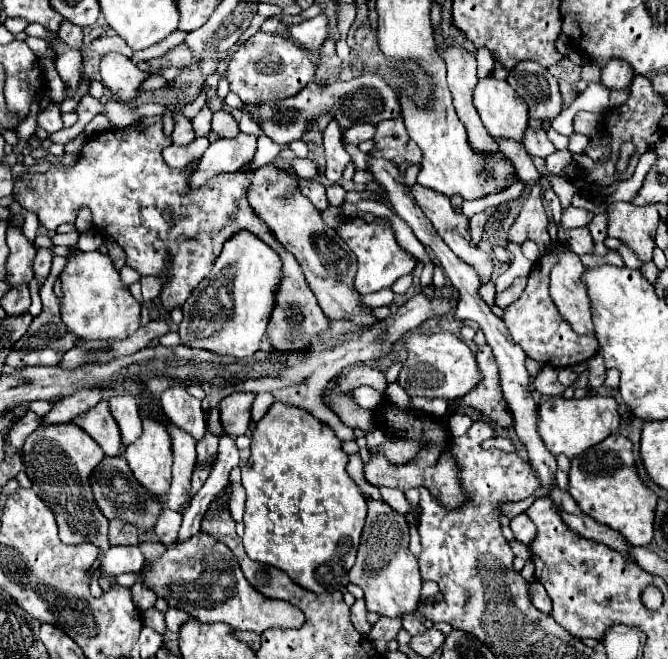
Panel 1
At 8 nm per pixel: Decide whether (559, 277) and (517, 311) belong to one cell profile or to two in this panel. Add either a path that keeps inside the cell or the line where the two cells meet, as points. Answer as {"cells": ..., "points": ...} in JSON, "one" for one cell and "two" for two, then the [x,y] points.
{"cells":"two","points":[[550,250],[556,251],[560,255],[559,262],[550,272],[550,296],[558,312],[570,323],[572,330],[577,335],[594,336]]}

